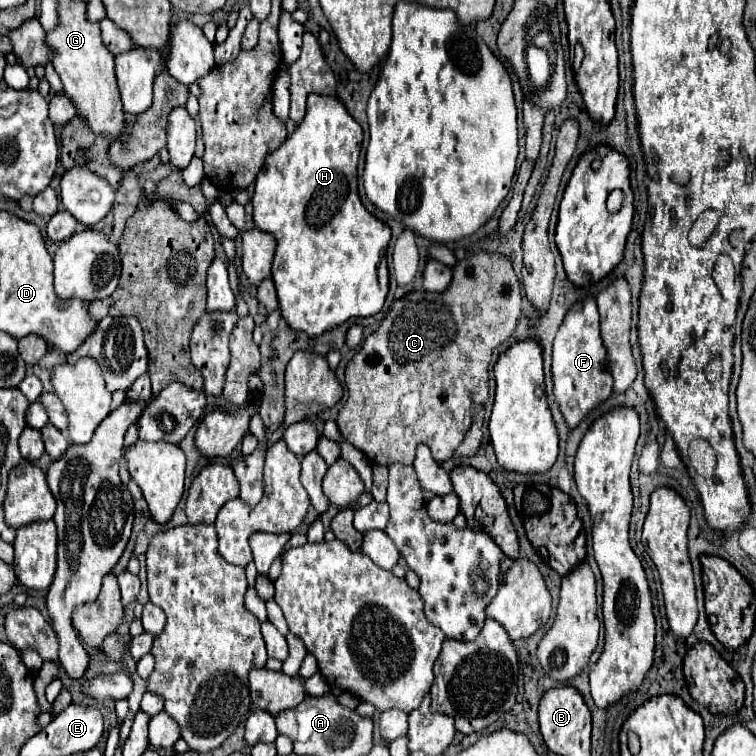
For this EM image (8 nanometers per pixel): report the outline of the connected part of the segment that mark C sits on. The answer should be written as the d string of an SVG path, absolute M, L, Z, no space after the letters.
M475 253L471 257L467 257L465 261L459 261L453 267L453 281L449 285L449 289L445 289L443 293L427 293L427 291L411 291L409 295L401 297L399 301L395 301L395 305L391 307L389 315L385 317L385 321L379 325L379 329L369 335L363 343L363 347L359 349L359 353L349 361L347 369L345 369L345 383L347 383L347 403L343 405L343 409L337 415L337 427L343 435L345 441L349 441L355 449L363 451L367 455L367 459L373 465L393 465L393 463L401 463L401 465L413 465L415 459L415 447L419 443L425 443L431 449L431 455L435 455L435 461L445 461L453 455L453 451L461 445L469 425L471 425L471 409L479 407L487 401L489 395L489 363L491 363L491 355L497 347L501 347L503 341L511 339L515 327L517 327L517 319L521 315L521 287L517 281L517 275L511 267L511 261L503 255L497 253Z

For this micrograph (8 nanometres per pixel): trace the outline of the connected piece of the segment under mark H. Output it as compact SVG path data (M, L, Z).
M311 93L305 119L279 149L267 155L265 167L255 179L255 193L251 199L253 221L257 229L271 233L277 239L271 277L277 289L281 317L291 329L305 331L309 337L319 337L351 317L371 317L379 313L387 297L389 273L385 251L391 229L375 219L359 201L357 159L361 141L361 125L347 113L337 97Z

